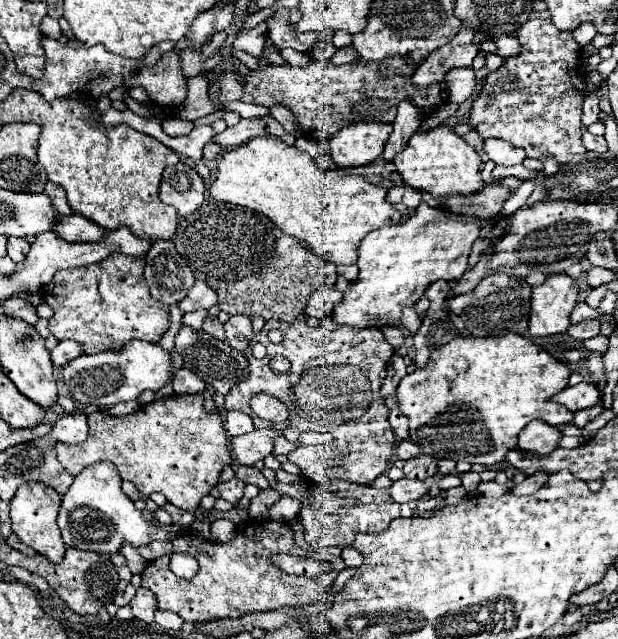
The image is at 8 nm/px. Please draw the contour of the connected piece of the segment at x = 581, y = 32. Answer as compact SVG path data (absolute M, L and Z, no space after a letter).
M584 22L584 24L580 24L580 26L576 28L576 40L578 40L580 46L590 44L594 36L596 36L596 28L594 28L592 22Z

